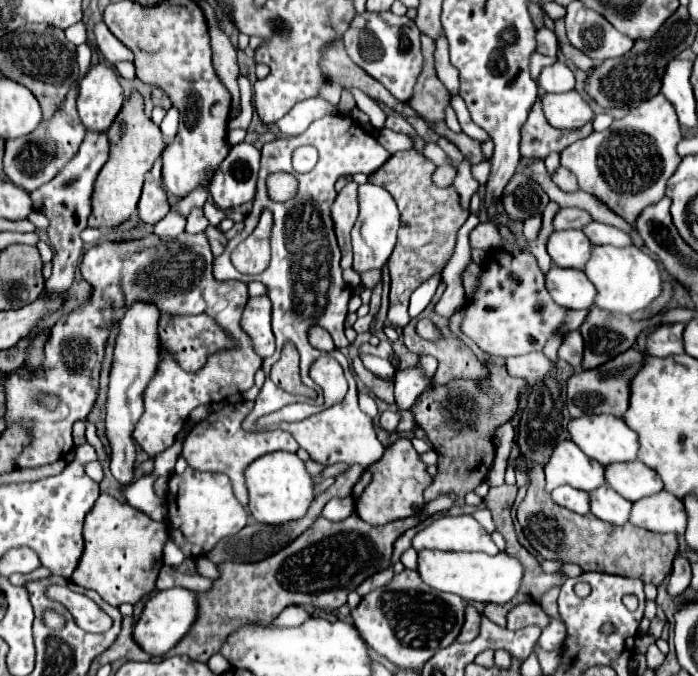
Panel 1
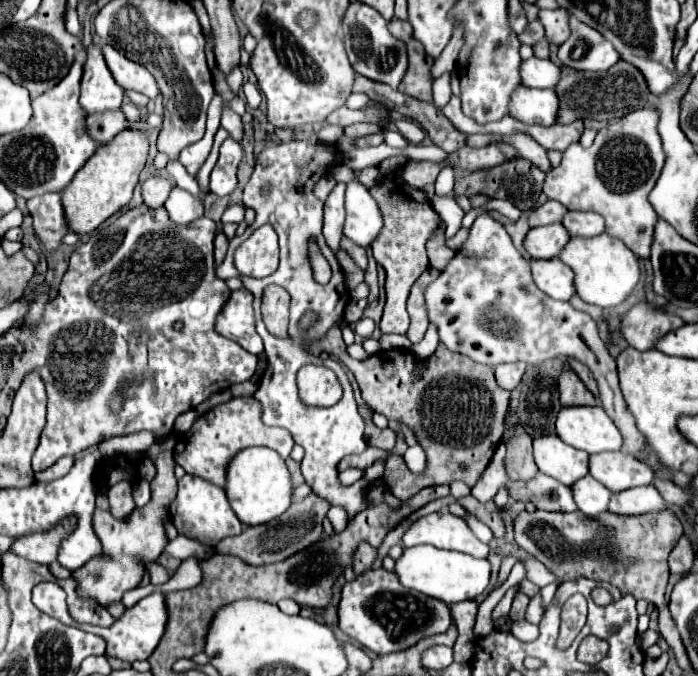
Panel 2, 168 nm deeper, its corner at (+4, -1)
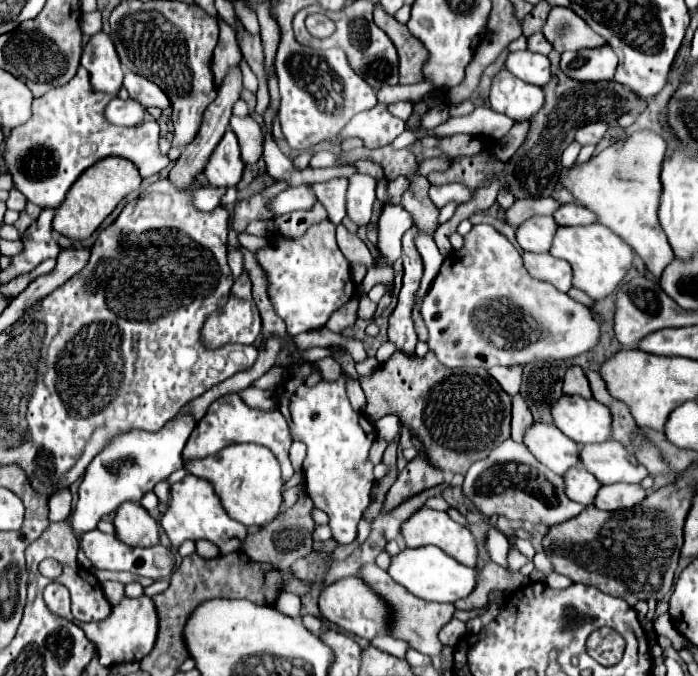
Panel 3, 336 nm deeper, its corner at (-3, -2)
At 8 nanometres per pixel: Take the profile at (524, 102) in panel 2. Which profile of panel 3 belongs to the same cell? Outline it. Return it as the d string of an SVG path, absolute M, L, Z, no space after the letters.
M501 69L491 83L489 105L493 111L509 115L515 121L531 119L543 107L543 91Z

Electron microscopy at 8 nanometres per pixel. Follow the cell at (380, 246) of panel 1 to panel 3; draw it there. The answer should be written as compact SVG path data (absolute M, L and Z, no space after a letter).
M351 175L347 187L347 215L357 225L367 225L371 217L371 207L375 201L377 181L369 175Z

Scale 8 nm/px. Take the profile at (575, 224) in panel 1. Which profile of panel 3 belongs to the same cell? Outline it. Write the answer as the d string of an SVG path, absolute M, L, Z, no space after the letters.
M529 197L527 201L515 199L515 203L505 211L505 221L511 227L519 227L523 221L527 221L533 215L551 215L551 213L555 213L555 209L559 205L561 203L557 203L551 197L547 197L547 199L533 199L533 197Z

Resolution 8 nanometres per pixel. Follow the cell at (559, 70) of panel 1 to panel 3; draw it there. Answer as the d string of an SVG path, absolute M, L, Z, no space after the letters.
M525 49L525 51L511 51L507 55L507 59L505 59L505 69L511 71L521 81L537 85L537 87L545 85L551 79L549 59L545 55L529 51L529 49Z

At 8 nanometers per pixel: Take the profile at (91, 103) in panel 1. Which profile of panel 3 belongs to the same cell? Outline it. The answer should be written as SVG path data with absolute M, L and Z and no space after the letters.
M105 31L91 35L87 45L83 47L81 65L89 71L93 89L117 95L123 85L123 71L111 35L107 35Z

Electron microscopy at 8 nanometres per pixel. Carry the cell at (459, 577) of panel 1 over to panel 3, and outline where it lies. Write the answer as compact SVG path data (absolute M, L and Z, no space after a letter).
M435 545L399 551L397 555L391 557L391 565L387 573L415 597L437 603L455 603L457 599L467 597L477 585L477 569L457 563Z

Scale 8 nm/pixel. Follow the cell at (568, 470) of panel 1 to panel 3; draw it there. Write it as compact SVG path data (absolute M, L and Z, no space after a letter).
M533 423L523 435L523 443L537 461L557 475L563 475L569 467L579 463L579 445L555 425Z

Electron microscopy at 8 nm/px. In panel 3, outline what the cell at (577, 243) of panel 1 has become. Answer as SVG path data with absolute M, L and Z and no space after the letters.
M531 217L525 225L517 227L517 243L523 251L547 253L551 249L557 223L553 217Z

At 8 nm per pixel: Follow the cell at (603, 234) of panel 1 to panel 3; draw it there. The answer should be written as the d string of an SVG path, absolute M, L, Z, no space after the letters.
M563 203L553 213L557 225L591 225L595 223L595 213L591 213L587 207L581 207L577 203Z

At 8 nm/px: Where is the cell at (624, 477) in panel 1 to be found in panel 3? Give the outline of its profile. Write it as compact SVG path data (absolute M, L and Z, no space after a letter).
M613 439L599 445L583 445L579 461L591 475L597 477L601 485L639 483L647 477L647 469L635 461L635 455Z

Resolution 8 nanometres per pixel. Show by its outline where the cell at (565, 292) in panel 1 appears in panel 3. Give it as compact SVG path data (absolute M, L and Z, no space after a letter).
M523 251L523 265L531 273L531 277L549 281L553 283L559 291L569 291L571 289L571 265L567 261L555 259L549 253L527 253Z

